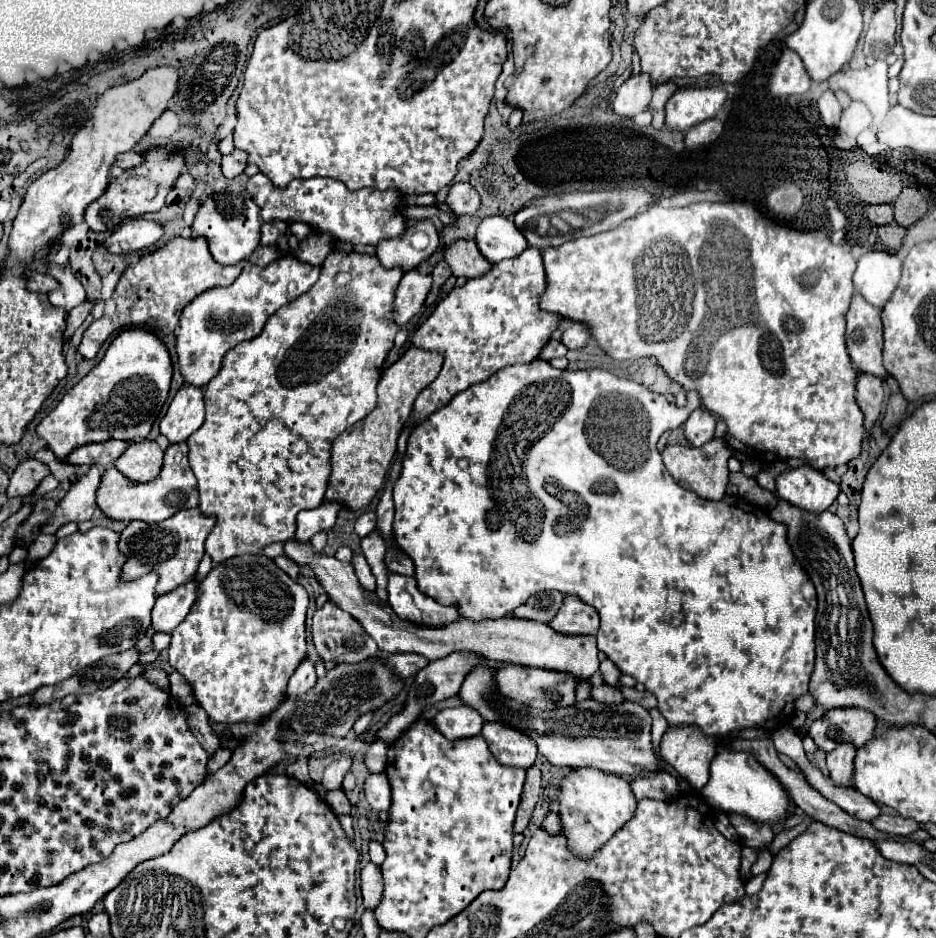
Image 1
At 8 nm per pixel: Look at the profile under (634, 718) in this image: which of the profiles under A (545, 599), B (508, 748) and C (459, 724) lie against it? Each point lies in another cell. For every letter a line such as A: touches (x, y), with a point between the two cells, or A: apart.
A: apart
B: touches (518, 730)
C: touches (476, 710)

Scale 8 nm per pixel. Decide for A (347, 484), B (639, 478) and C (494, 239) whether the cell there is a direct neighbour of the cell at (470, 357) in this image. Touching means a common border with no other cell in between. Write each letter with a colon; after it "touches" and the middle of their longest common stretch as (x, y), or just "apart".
A: touches (427, 384)
B: touches (473, 384)
C: touches (512, 257)

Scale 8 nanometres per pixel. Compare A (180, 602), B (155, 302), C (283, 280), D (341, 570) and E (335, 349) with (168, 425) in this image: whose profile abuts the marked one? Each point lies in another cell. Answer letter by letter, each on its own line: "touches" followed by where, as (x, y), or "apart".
A: apart
B: apart
C: touches (193, 386)
D: apart
E: touches (205, 414)

